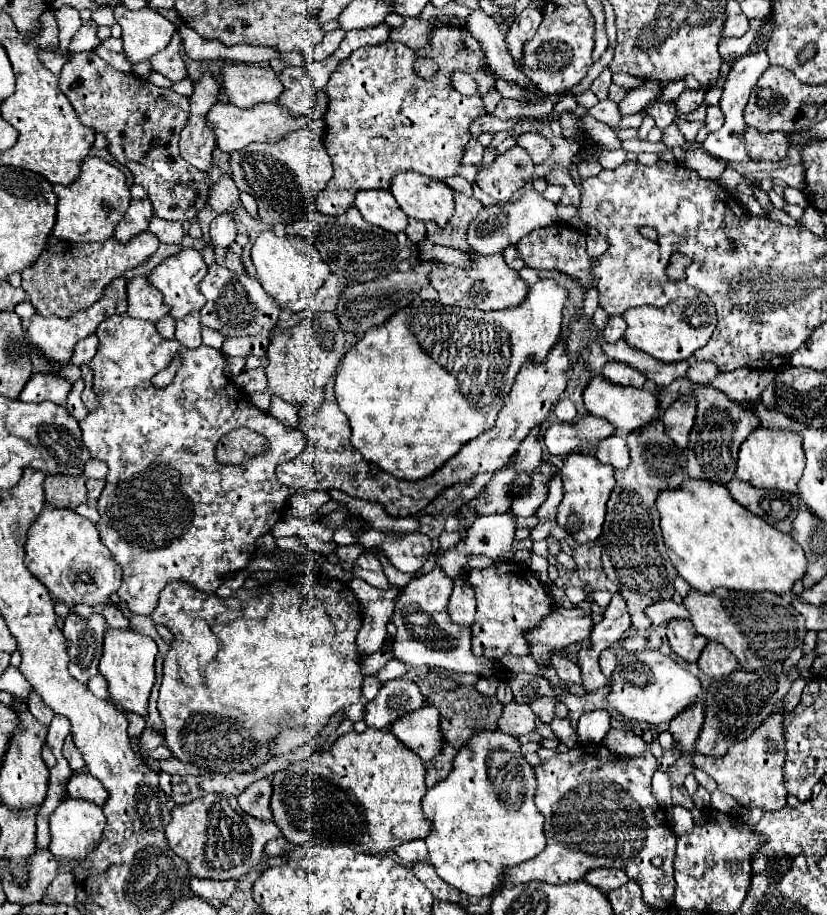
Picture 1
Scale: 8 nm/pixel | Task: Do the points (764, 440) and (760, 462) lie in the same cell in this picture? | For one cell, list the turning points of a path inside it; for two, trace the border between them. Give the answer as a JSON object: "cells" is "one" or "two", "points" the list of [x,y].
{"cells":"one","points":[[762,451]]}

